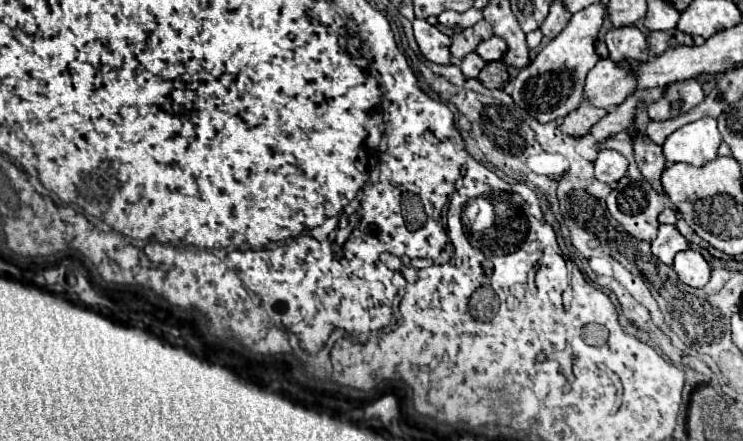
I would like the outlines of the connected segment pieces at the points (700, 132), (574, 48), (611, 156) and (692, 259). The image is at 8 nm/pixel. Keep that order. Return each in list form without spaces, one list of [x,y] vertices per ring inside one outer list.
[[[713,117],[687,123],[673,131],[663,143],[663,153],[669,163],[689,163],[701,167],[717,157],[721,133]]]
[[[597,1],[575,13],[567,27],[547,47],[541,49],[533,63],[523,67],[513,79],[513,101],[529,111],[539,123],[561,119],[581,105],[585,77],[599,61],[595,41],[603,27],[605,7],[605,1]]]
[[[613,149],[599,151],[595,159],[595,177],[603,183],[617,183],[627,173],[627,159]]]
[[[687,249],[687,251],[681,251],[675,255],[675,263],[673,263],[673,269],[677,271],[679,279],[691,287],[705,287],[709,277],[711,277],[711,267],[709,263],[705,261],[705,257],[695,251],[695,249]]]

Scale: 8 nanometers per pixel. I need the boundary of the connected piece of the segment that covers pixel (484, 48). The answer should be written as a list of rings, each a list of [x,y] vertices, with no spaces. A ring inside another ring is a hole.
[[[491,37],[491,39],[487,39],[487,41],[483,41],[483,43],[479,43],[479,47],[477,47],[477,55],[481,55],[485,61],[497,61],[497,59],[501,59],[503,57],[503,53],[505,53],[505,49],[507,49],[507,43],[501,39],[501,37]]]

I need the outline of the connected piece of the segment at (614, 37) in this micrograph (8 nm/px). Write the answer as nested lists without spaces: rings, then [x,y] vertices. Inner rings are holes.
[[[637,27],[611,29],[605,35],[609,55],[615,63],[627,61],[635,71],[641,63],[647,61],[647,39]]]

